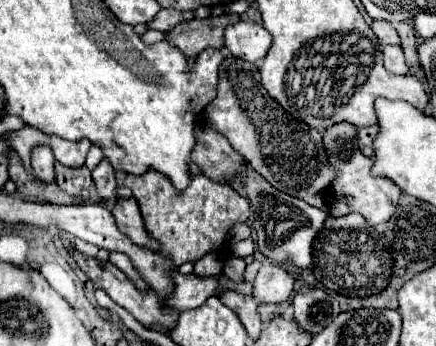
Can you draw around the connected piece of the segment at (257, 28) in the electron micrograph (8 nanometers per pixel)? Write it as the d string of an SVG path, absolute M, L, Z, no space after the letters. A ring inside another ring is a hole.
M240 20L236 24L230 24L224 32L224 40L232 56L248 62L262 60L272 46L272 38L266 28L252 20Z

